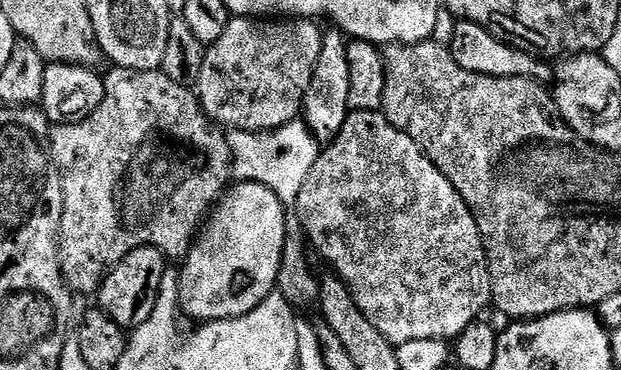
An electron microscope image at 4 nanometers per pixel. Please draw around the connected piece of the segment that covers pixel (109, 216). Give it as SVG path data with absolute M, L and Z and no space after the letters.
M113 68L112 74L104 77L104 98L98 107L82 123L77 125L58 125L51 131L52 149L54 161L64 165L64 175L62 182L67 186L67 198L62 203L62 210L58 213L58 252L60 255L60 272L64 274L64 279L69 290L76 293L95 294L108 274L115 269L122 259L126 259L128 253L137 251L152 250L165 258L183 258L192 247L192 242L201 228L202 222L207 218L210 210L220 200L222 194L230 185L230 164L232 161L229 142L226 137L214 128L213 122L209 120L200 102L194 96L193 90L187 89L187 84L172 81L165 76L162 71L151 69L150 71L134 71L133 69Z

